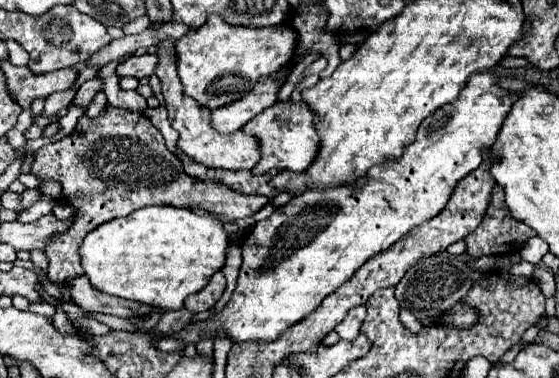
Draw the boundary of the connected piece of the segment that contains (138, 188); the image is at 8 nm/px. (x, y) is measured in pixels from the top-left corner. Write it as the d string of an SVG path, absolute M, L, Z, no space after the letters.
M107 105L107 113L99 115L97 119L81 117L77 129L81 129L81 135L73 133L41 147L35 153L31 171L41 181L59 181L63 185L63 203L69 203L75 209L73 227L67 233L53 237L43 249L49 257L47 275L51 283L61 285L83 275L79 247L89 231L111 219L127 217L141 207L199 207L215 215L241 219L251 217L269 203L269 199L263 195L243 195L239 191L231 191L231 187L223 187L213 179L207 183L203 183L203 179L191 179L191 175L183 171L181 161L167 151L165 139L143 113Z

